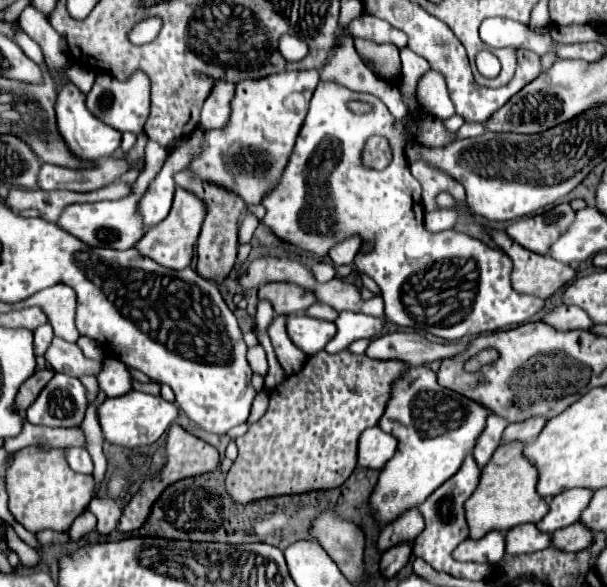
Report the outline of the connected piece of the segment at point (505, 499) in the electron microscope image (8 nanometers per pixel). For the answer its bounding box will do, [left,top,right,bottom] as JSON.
[466,442,548,538]

